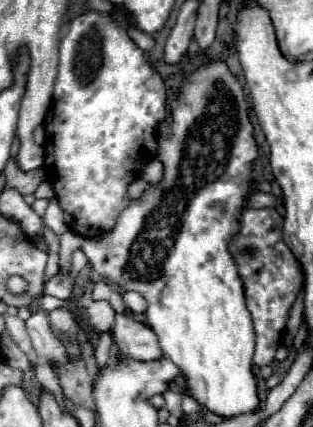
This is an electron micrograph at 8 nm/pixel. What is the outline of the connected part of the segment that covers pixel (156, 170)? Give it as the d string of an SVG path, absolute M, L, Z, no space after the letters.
M156 159L150 160L140 173L140 177L147 182L157 183L163 176L162 163Z

